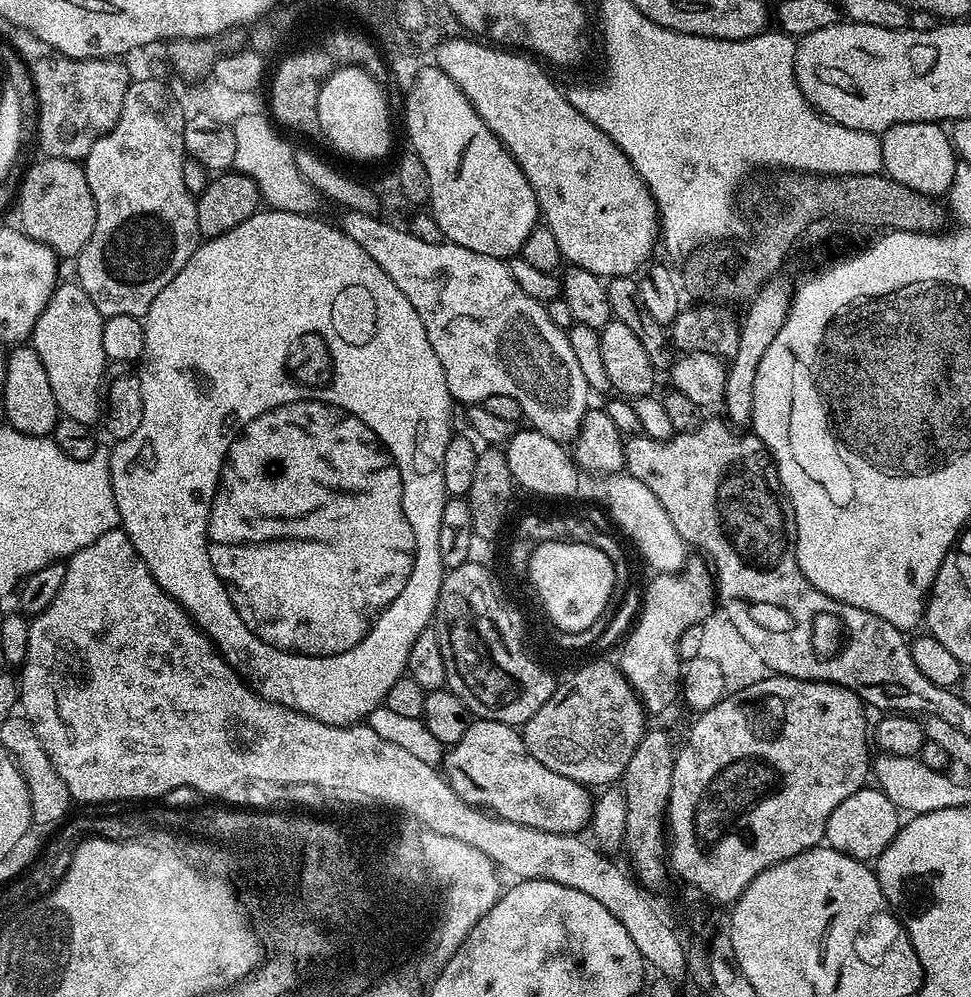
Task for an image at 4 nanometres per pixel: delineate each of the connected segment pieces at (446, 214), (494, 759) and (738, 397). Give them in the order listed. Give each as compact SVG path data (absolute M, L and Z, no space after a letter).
M421 67L411 81L408 101L404 104L404 128L408 131L411 151L422 158L426 166L426 178L430 178L428 204L433 218L442 230L444 240L450 244L466 246L474 254L490 254L501 258L512 258L519 253L520 247L530 238L530 230L538 227L541 219L540 203L536 201L526 174L518 162L504 148L500 141L482 122L478 110L462 94L462 90L441 68Z
M473 719L466 734L462 734L460 741L451 745L450 751L443 757L442 775L462 802L487 810L501 820L518 822L534 830L576 834L581 831L579 828L587 829L592 819L593 793L588 793L591 791L585 785L574 782L574 778L562 778L562 774L554 774L554 770L542 766L542 762L538 762L538 758L530 754L523 735L510 724Z
M781 278L768 280L761 288L761 292L747 305L748 314L742 318L740 325L740 337L738 338L738 350L730 358L727 365L728 378L724 387L723 415L727 423L737 429L744 430L752 423L752 407L754 406L754 378L758 374L758 366L762 358L770 350L770 342L778 338L778 330L788 317L788 311L792 309L794 299L793 285L788 285Z

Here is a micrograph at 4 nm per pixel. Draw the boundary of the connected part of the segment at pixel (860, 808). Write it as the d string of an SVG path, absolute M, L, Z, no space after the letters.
M865 786L859 788L846 802L838 802L834 806L834 814L826 821L824 840L827 847L838 850L855 860L874 862L894 842L902 823L902 813L899 808L886 798L879 787Z

